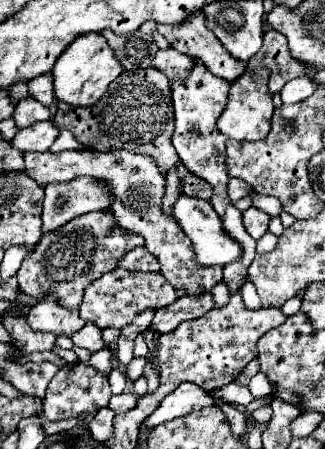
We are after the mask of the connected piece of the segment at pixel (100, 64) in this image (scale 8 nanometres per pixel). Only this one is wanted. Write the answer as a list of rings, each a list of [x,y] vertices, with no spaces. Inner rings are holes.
[[[86,33],[80,35],[66,51],[58,57],[58,63],[52,69],[54,75],[54,95],[58,101],[74,105],[74,107],[90,107],[94,105],[106,91],[108,85],[122,73],[114,51],[110,49],[108,41],[100,33]]]

